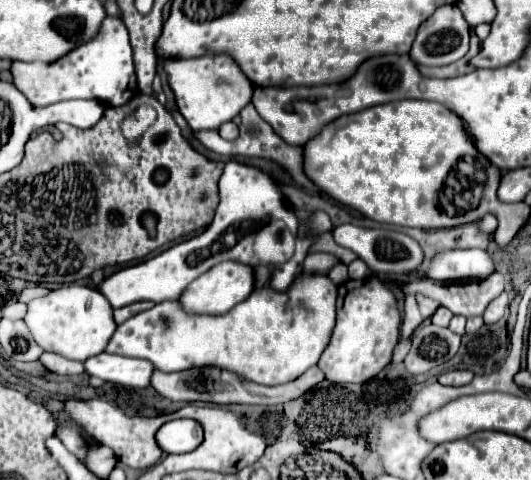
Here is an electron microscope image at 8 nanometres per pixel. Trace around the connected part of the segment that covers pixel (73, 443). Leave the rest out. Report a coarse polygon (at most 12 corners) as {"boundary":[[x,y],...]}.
{"boundary":[[73,422],[59,426],[57,436],[83,464],[88,445]]}

